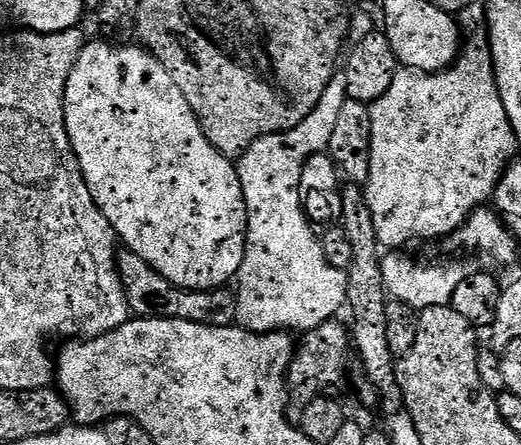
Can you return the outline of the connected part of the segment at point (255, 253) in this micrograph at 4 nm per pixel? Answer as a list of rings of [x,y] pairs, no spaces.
[[[336,74],[316,108],[296,128],[283,134],[265,134],[237,159],[242,201],[246,203],[246,251],[234,294],[234,322],[241,329],[253,334],[305,332],[343,313],[346,271],[310,258],[310,226],[298,198],[298,185],[306,160],[327,149],[330,125],[341,121],[347,100],[344,78]]]

